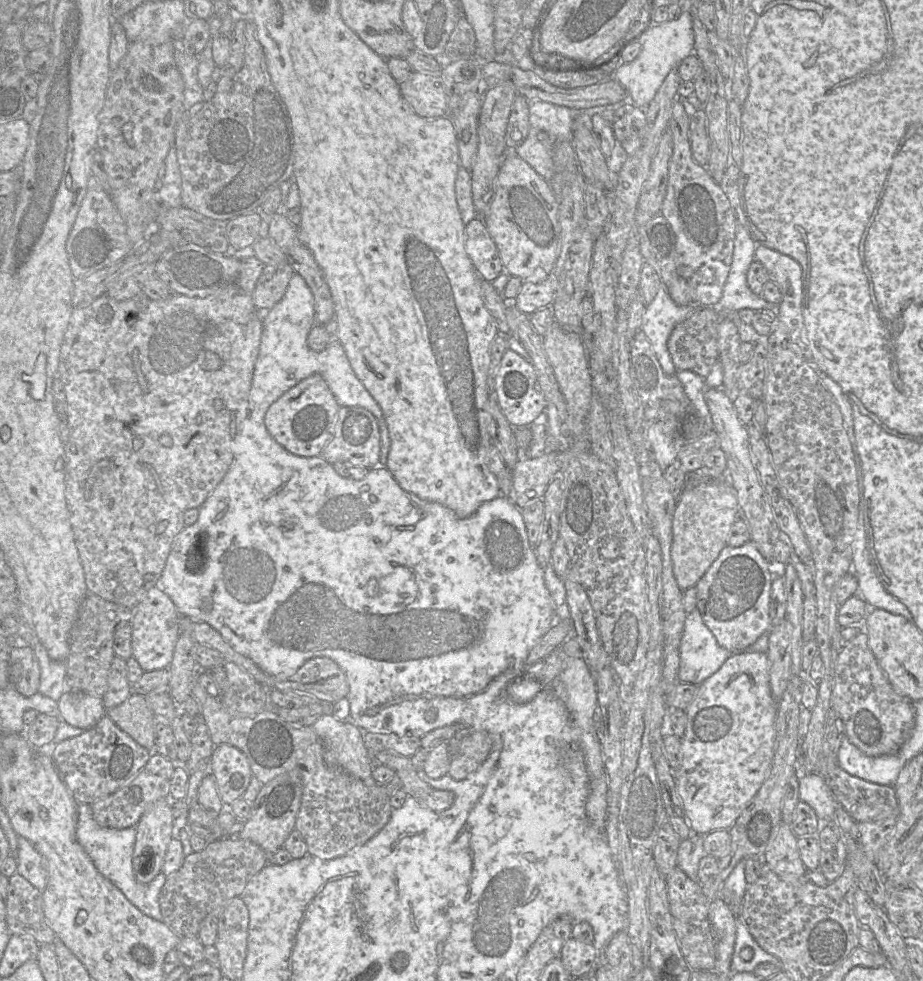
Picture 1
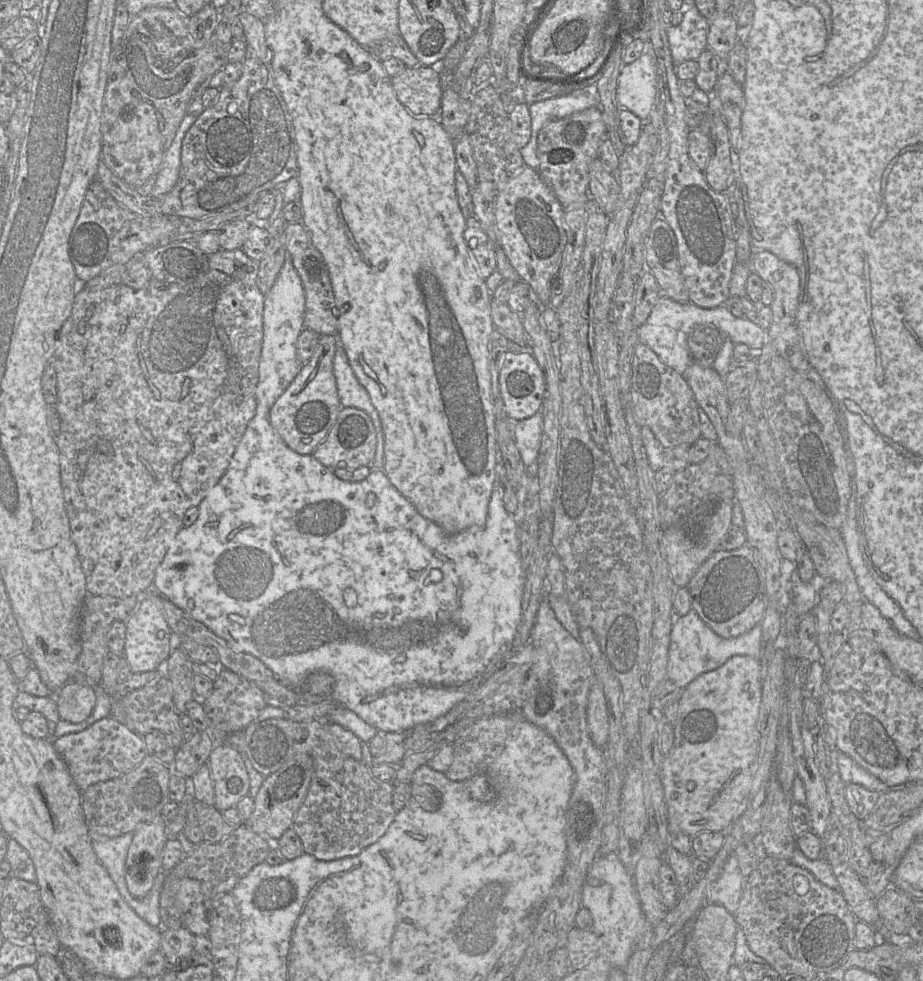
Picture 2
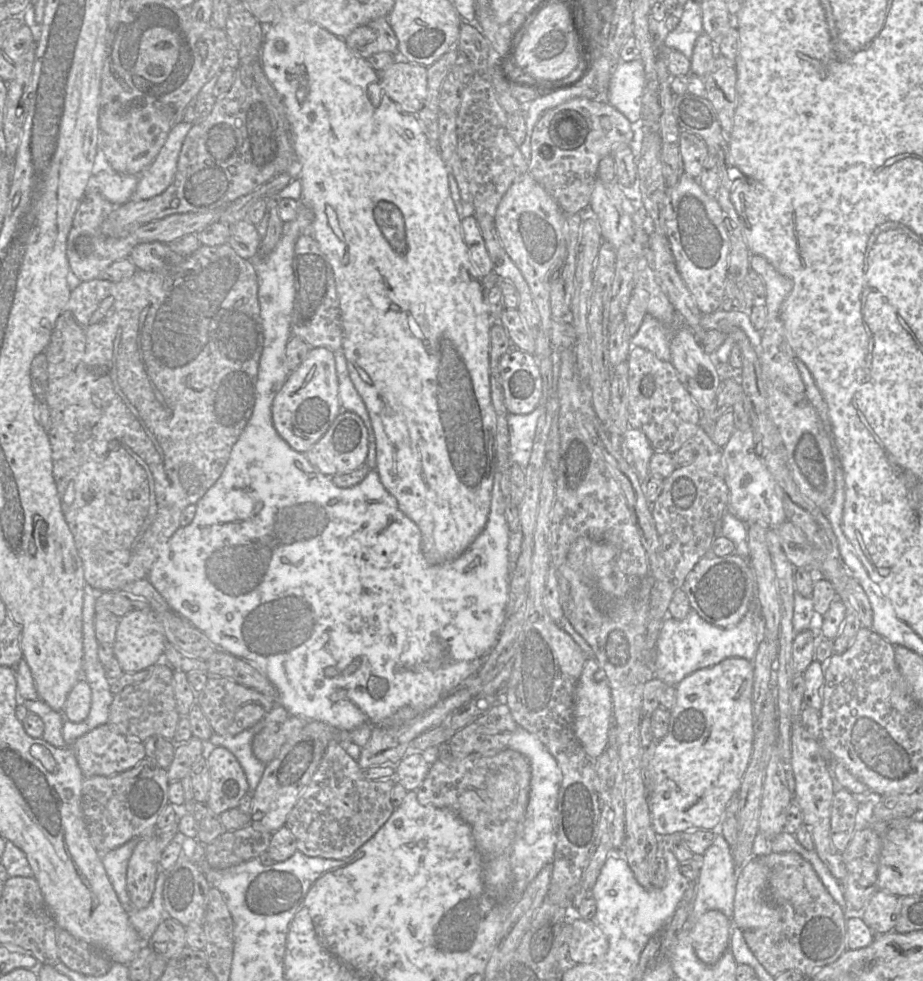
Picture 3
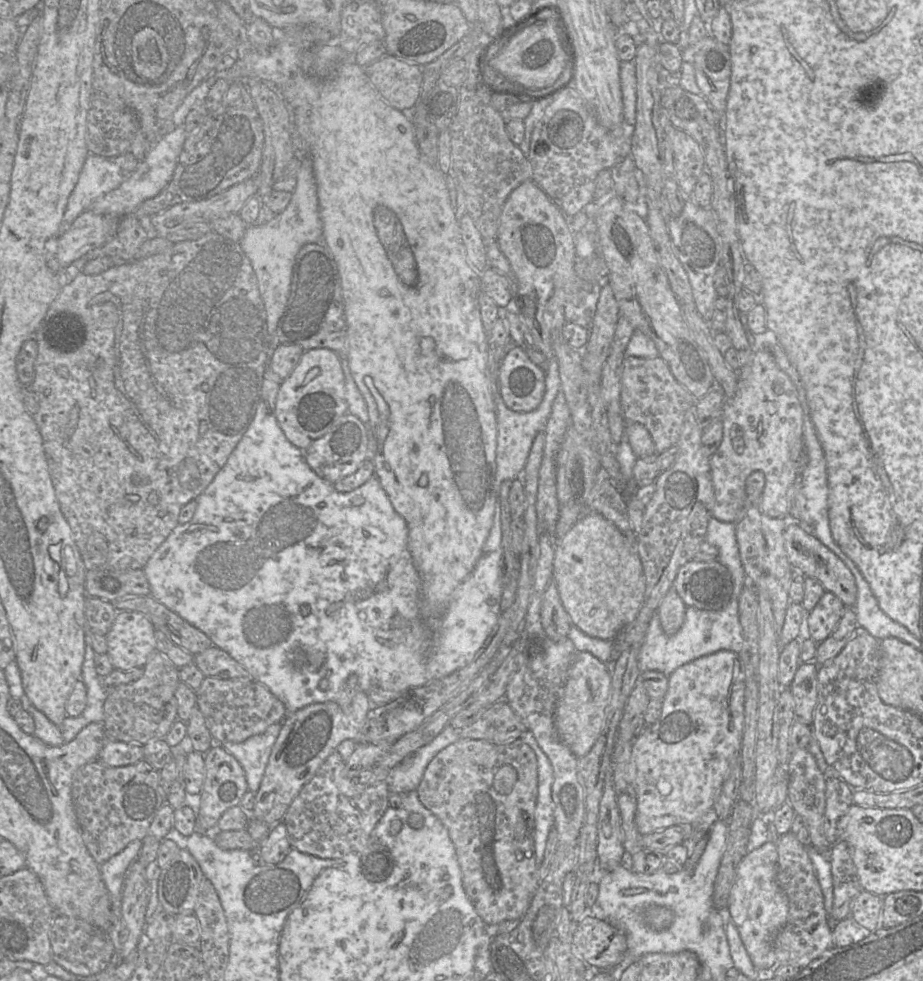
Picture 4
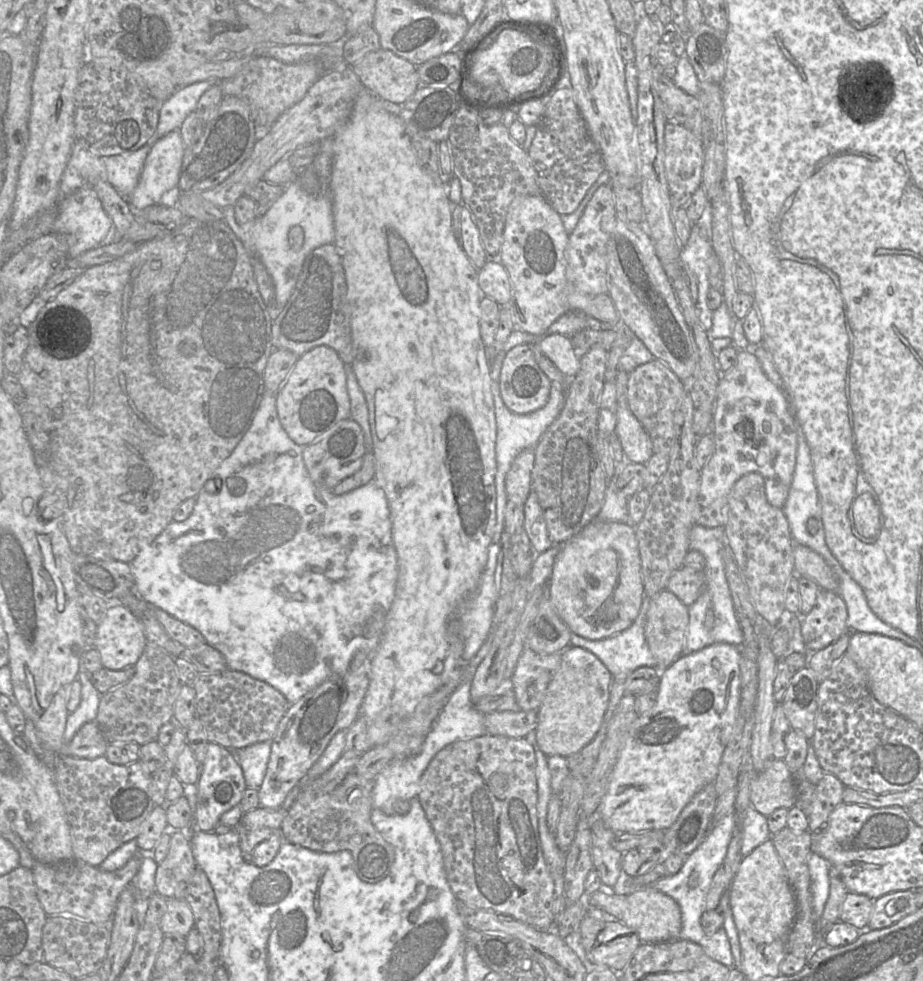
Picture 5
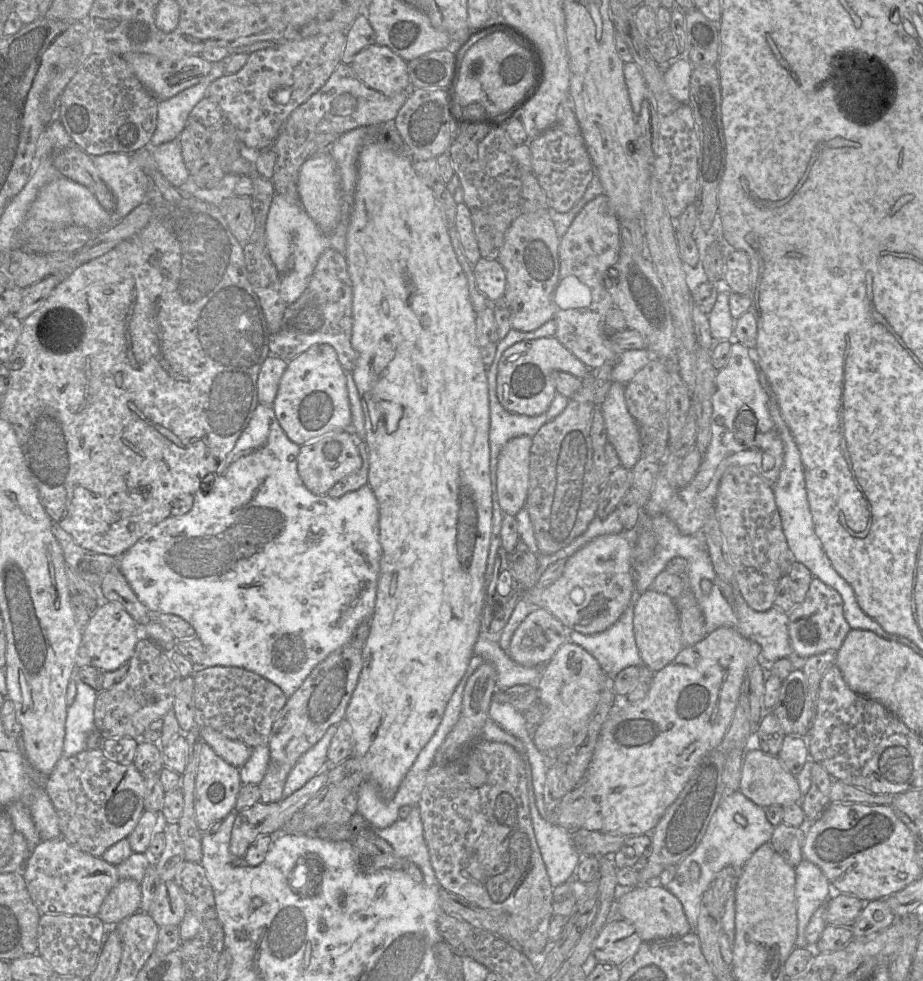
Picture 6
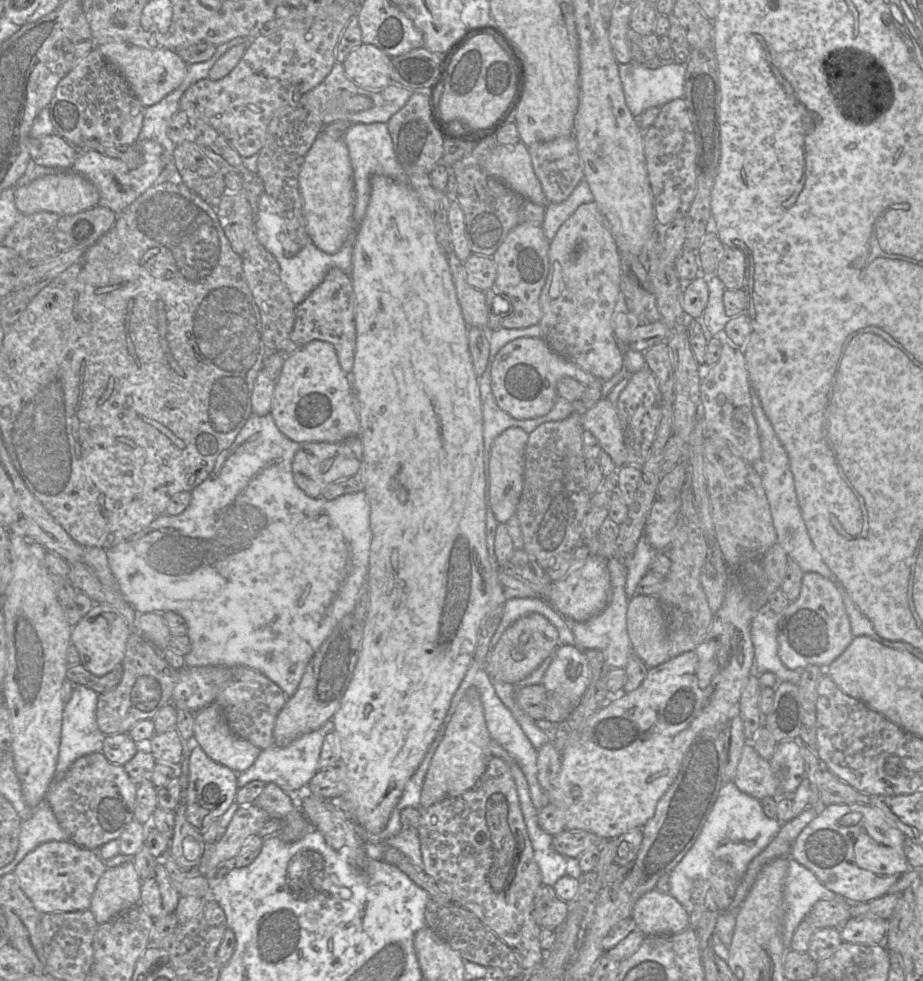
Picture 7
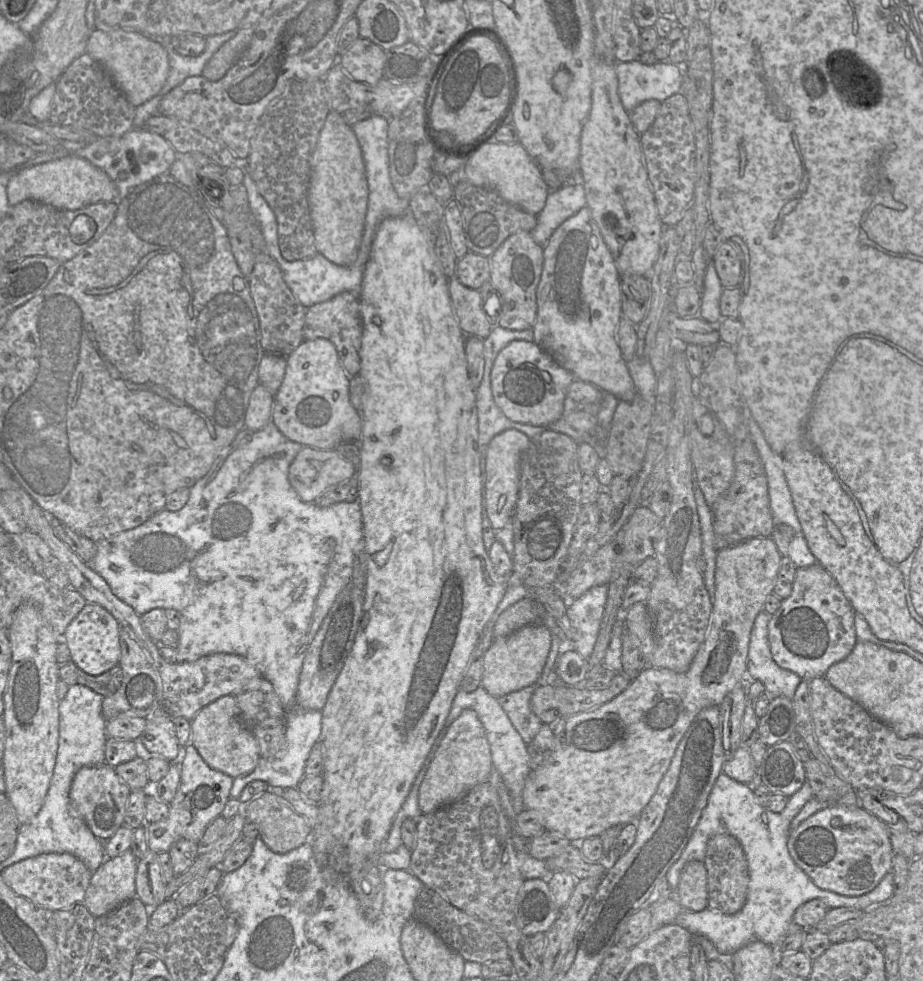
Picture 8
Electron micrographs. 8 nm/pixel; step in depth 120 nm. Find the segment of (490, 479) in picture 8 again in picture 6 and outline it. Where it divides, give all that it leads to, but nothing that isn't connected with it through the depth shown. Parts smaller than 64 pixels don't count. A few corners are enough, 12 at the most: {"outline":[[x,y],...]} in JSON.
{"outline":[[511,438],[497,462],[504,514],[524,508],[532,438]]}

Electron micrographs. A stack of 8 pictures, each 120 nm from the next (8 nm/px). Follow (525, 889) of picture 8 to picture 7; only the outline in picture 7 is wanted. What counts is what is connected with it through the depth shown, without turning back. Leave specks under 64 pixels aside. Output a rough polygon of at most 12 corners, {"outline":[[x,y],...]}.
{"outline":[[542,884],[534,897],[533,918],[541,928],[557,929],[570,904]]}

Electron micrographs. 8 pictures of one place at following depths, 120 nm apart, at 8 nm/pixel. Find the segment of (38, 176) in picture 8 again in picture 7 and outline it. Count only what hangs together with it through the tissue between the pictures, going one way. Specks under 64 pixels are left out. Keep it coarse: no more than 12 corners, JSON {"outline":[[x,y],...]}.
{"outline":[[72,170],[18,188],[22,214],[74,215],[99,202],[96,187]]}

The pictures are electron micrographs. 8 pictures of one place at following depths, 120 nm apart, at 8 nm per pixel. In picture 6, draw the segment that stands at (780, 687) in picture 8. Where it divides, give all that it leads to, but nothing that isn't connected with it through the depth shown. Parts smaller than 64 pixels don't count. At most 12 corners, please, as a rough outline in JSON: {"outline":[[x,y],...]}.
{"outline":[[714,580],[736,611],[742,636],[760,646],[769,663],[804,658],[792,649],[788,615],[773,606],[752,609],[738,587]]}

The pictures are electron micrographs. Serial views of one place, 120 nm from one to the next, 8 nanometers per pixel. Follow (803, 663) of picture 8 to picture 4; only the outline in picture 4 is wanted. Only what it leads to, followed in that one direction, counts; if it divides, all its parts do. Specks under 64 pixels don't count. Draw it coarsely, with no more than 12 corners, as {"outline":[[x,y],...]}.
{"outline":[[825,592],[808,613],[817,644],[836,629],[845,605]]}

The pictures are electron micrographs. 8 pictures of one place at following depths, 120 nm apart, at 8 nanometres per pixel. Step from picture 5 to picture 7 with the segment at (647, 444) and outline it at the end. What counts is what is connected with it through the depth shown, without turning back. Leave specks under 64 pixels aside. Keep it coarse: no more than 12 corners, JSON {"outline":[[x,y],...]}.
{"outline":[[602,397],[583,411],[596,437],[618,468],[627,453],[616,405]]}

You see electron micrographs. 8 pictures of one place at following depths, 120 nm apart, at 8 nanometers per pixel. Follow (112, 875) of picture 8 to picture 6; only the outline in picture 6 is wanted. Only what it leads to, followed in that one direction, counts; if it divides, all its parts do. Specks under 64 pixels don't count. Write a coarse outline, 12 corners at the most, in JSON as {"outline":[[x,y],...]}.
{"outline":[[121,879],[98,916],[113,927],[140,910],[141,885]]}

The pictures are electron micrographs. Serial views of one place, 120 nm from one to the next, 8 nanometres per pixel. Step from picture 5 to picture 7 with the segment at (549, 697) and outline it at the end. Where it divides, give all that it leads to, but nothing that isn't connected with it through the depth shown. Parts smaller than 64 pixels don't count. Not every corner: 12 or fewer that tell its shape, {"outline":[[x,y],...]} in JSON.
{"outline":[[559,645],[541,684],[574,710],[590,681],[585,651]]}

